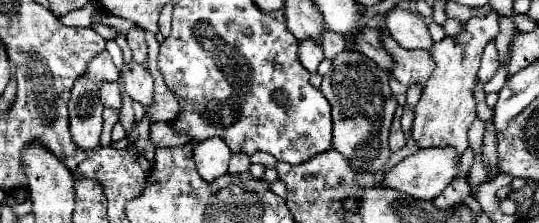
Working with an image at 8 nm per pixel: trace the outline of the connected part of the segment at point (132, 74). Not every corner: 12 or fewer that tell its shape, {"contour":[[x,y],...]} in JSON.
{"contour":[[125,63],[125,93],[153,105],[153,77],[139,63]]}

